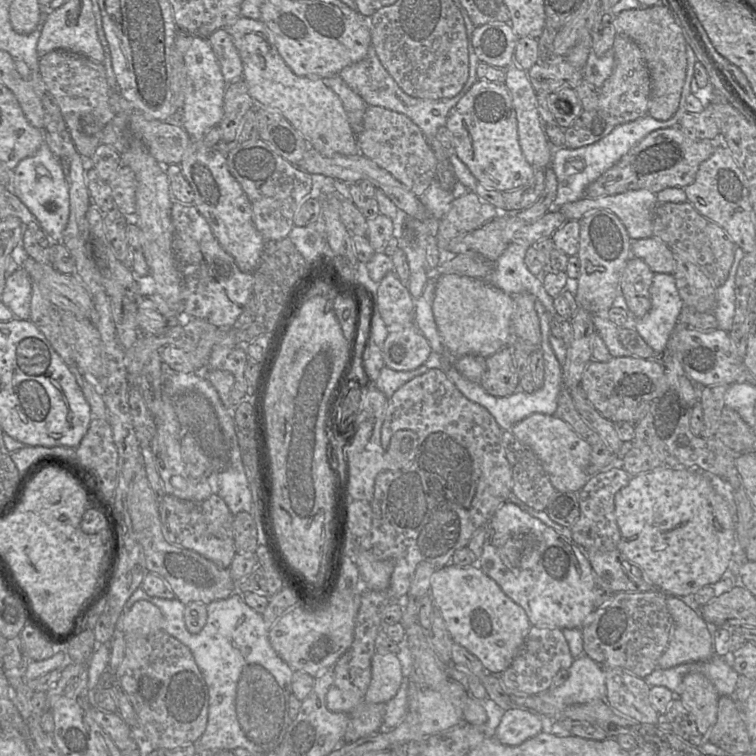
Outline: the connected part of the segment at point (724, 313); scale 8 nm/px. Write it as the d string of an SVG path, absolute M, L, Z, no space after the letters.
M736 248L734 262L731 266L727 281L716 288L716 306L713 310L718 321L718 328L729 332L735 315L735 274L744 252Z

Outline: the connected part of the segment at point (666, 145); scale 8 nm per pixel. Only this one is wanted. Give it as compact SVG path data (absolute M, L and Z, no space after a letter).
M675 127L655 130L590 183L584 195L599 198L640 189L656 194L665 188L684 188L694 182L700 164L708 159L719 145L719 140L692 139Z

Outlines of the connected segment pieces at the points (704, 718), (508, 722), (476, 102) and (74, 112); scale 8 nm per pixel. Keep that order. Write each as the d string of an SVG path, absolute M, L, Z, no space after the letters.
M701 673L687 674L678 697L694 716L699 732L706 738L717 721L719 693Z
M505 710L494 737L503 745L518 746L543 731L541 716L529 710Z
M478 79L450 110L445 127L453 135L454 154L484 187L510 191L534 176L535 169L525 159L519 144L516 112L504 83Z
M55 50L40 56L39 72L48 93L61 111L77 152L89 160L100 146L105 127L114 117L105 66L82 55Z

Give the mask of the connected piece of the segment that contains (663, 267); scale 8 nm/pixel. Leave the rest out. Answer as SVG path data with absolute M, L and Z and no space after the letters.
M654 237L632 240L631 257L642 259L654 273L672 275L676 268L669 246Z

